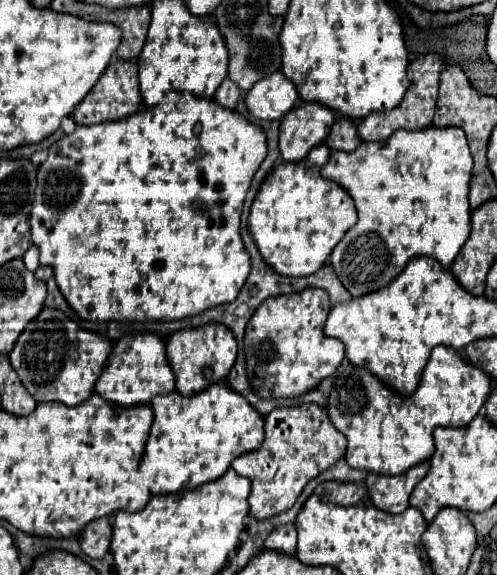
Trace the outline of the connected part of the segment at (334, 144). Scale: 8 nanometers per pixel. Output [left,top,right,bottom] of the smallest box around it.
[326,117,362,151]

